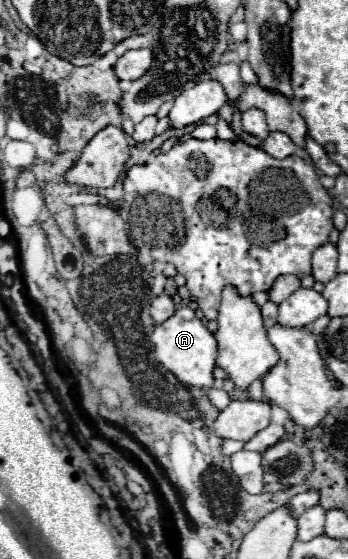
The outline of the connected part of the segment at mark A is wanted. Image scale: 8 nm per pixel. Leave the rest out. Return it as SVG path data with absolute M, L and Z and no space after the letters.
M189 306L179 308L169 320L155 326L151 340L155 346L155 358L163 364L165 370L173 372L181 384L197 388L213 386L213 370L217 368L215 360L219 356L219 344L215 334L197 318L195 310Z

